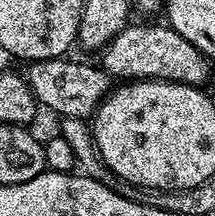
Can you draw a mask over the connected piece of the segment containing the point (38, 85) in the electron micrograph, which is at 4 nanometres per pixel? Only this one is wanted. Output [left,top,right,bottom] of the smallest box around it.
[25,57,113,119]

